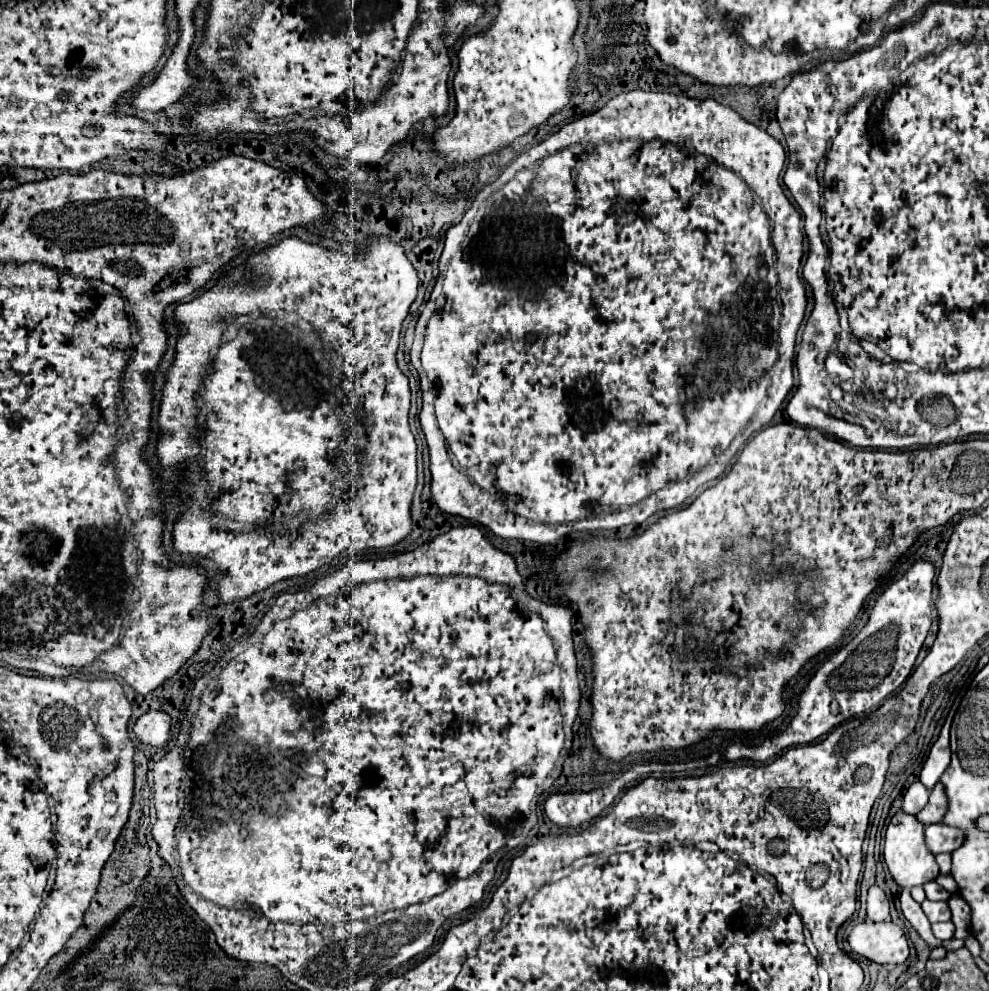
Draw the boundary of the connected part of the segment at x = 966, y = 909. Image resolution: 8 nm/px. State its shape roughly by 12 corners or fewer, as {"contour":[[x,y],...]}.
{"contour":[[962,896],[948,900],[956,938],[970,932],[970,906]]}

